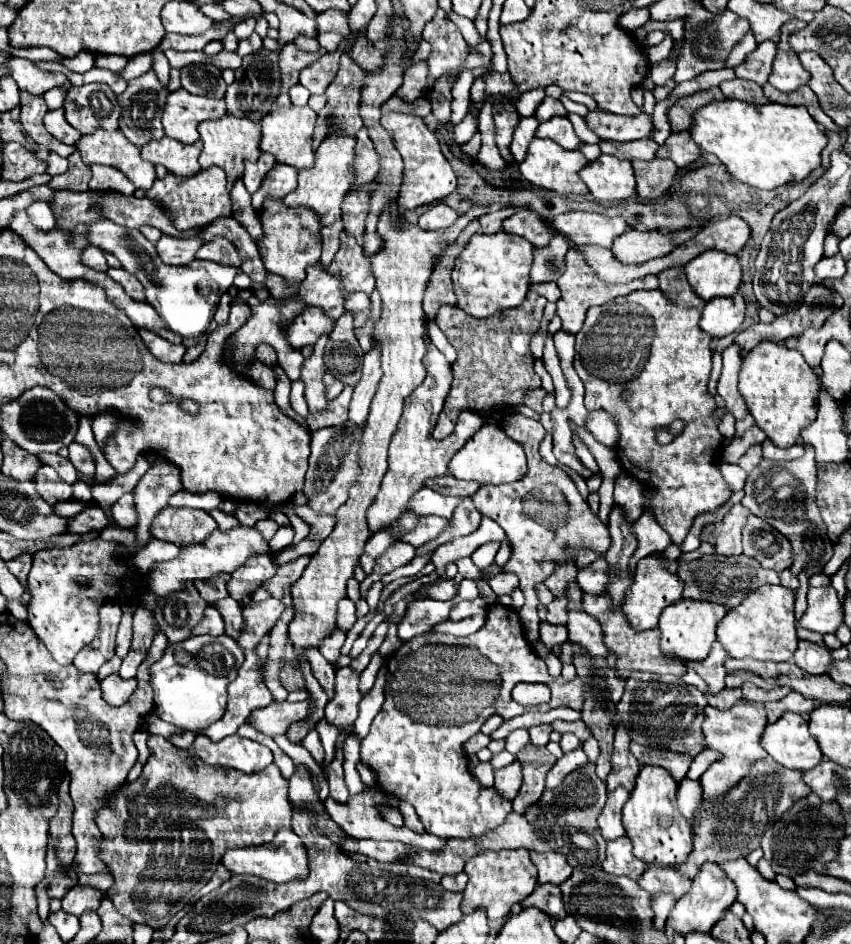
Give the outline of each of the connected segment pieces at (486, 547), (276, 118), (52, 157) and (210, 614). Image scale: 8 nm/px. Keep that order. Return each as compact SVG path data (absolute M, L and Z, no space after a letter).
M489 541L489 543L483 543L481 547L477 547L475 553L471 555L473 563L475 563L479 569L489 567L489 565L493 563L493 559L495 559L495 553L497 553L499 545L501 545L501 543L497 543L497 541Z
M289 105L289 107L281 107L277 111L271 111L261 119L261 145L259 145L259 149L273 153L279 163L287 163L297 169L311 167L313 159L315 159L315 155L313 155L315 123L317 123L317 113L311 107Z
M51 151L51 153L47 155L47 165L49 165L47 173L49 173L49 175L57 175L57 173L63 173L63 171L67 169L67 159Z
M207 607L205 609L205 617L203 621L193 629L193 635L223 635L225 633L225 623L221 619L221 613L215 607Z

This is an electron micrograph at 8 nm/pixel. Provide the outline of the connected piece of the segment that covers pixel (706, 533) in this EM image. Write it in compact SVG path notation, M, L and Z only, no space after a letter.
M733 505L731 511L719 523L705 525L699 549L695 549L691 553L683 553L679 559L691 561L691 559L699 559L707 553L717 553L717 555L727 555L727 557L741 555L743 553L741 531L747 523L747 515L749 515L749 511L745 511L741 505Z

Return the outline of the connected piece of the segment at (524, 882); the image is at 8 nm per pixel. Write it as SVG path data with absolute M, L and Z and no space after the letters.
M483 851L465 863L465 873L469 875L467 889L463 893L463 913L473 913L479 907L487 909L491 921L501 921L509 915L515 903L521 903L537 887L537 869L529 859L529 851Z

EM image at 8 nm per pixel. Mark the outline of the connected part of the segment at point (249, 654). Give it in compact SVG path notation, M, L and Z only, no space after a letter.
M245 651L245 661L239 669L237 679L229 685L227 713L205 729L205 735L211 741L221 741L227 735L233 735L239 725L249 719L253 709L265 707L273 701L271 691L267 689L261 675L261 659L255 651Z

